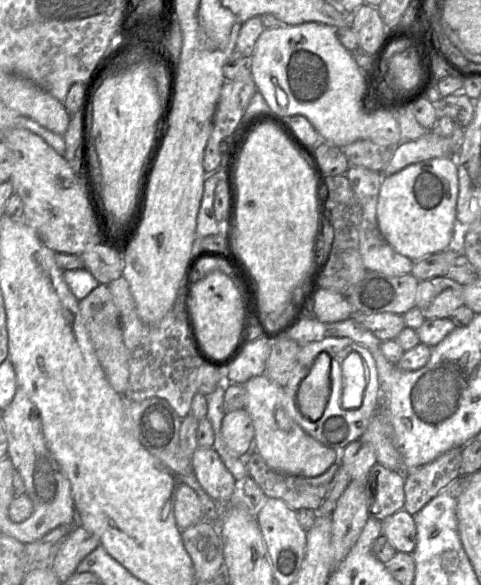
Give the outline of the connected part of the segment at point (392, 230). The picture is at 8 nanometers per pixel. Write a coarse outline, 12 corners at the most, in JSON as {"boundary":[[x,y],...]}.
{"boundary":[[456,158],[383,178],[378,228],[412,261],[455,243]]}

